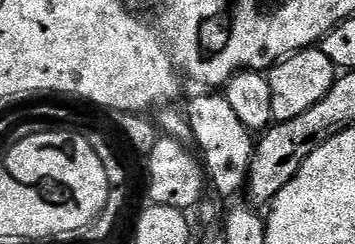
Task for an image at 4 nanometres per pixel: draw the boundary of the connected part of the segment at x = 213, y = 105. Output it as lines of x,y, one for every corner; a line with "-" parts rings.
202,93
190,103
188,118
194,134
193,142
198,143
197,150
204,164
204,170
212,187
215,187
224,198
242,195
246,180
250,178
250,162
256,146
255,136
242,124
240,117
228,105
225,94

